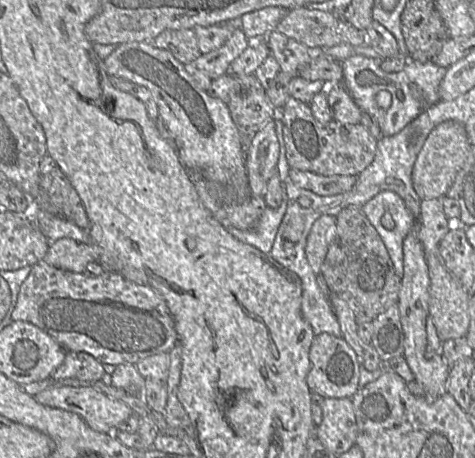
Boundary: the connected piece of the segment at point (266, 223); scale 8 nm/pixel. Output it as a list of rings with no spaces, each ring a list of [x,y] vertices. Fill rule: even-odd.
[[[284,200],[278,208],[266,206],[260,215],[255,228],[251,230],[240,230],[237,228],[226,228],[229,233],[244,244],[249,244],[269,254],[276,234],[287,211],[287,200]]]

